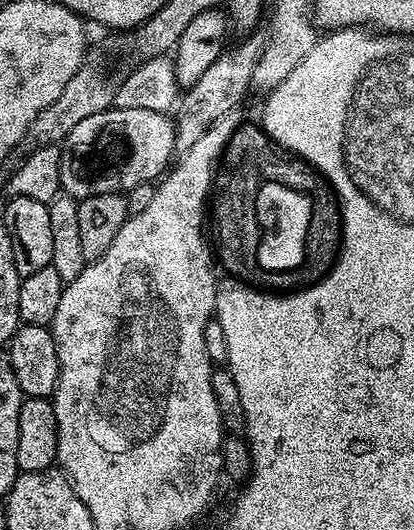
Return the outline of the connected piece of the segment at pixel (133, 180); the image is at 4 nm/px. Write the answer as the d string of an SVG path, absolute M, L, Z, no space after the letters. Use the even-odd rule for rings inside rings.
M112 106L108 111L83 117L83 121L79 121L79 125L75 125L75 129L71 129L71 133L65 136L61 152L61 190L78 201L108 191L128 193L139 185L160 180L174 162L176 151L177 129L168 114L152 112L151 109L123 109Z

